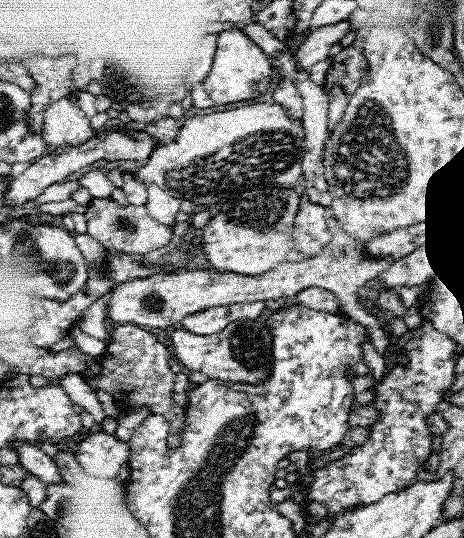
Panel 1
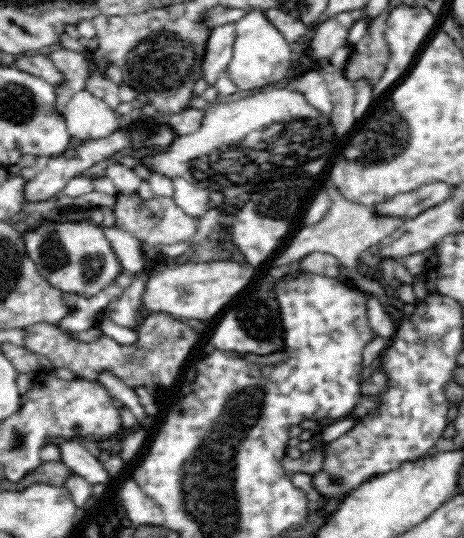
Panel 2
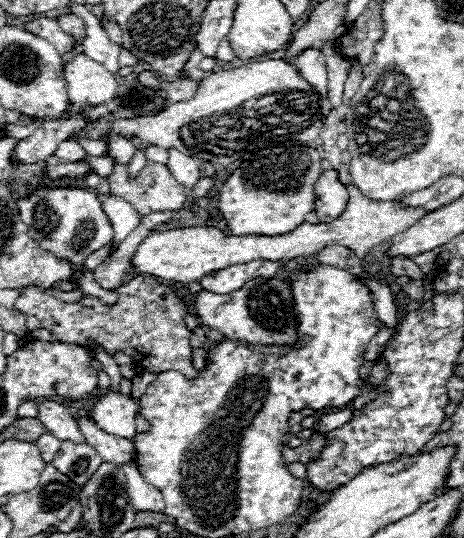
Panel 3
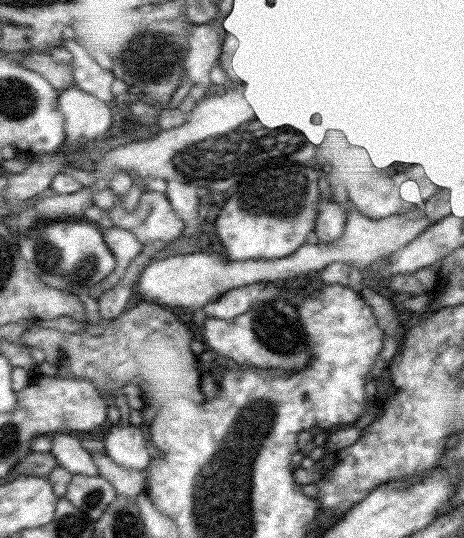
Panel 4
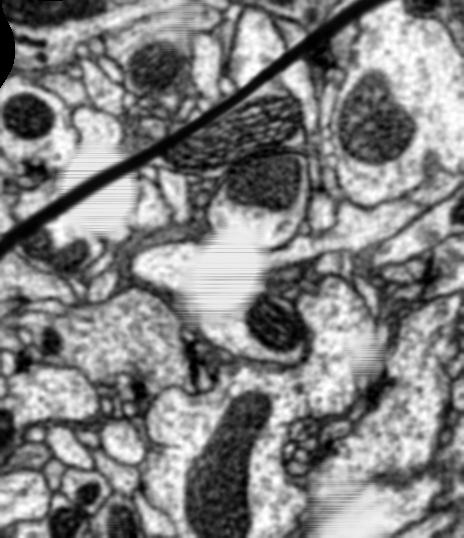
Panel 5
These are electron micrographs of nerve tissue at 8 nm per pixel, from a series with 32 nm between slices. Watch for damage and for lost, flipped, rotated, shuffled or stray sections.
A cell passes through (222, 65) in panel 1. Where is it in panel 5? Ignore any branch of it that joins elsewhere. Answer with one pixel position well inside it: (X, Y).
(260, 58)

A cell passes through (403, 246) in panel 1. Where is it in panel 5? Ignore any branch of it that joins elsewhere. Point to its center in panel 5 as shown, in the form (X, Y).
(431, 193)

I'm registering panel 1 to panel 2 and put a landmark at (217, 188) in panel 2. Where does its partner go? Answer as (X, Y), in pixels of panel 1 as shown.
(190, 200)

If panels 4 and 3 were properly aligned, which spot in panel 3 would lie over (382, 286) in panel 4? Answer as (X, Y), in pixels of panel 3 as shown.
(379, 270)

